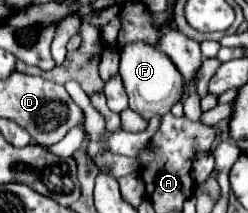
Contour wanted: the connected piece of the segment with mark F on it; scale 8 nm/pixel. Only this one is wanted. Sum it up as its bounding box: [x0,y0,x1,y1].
[119,41,183,121]

